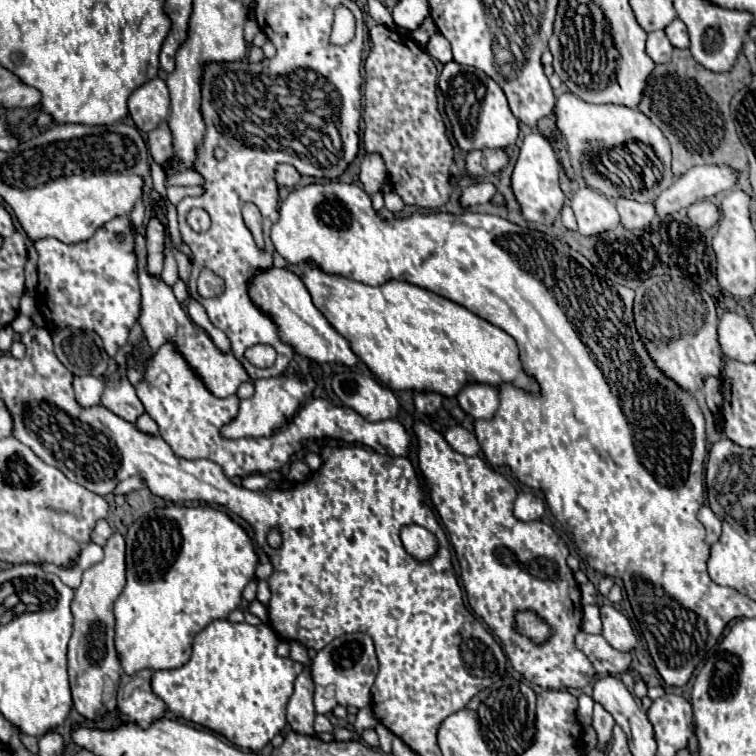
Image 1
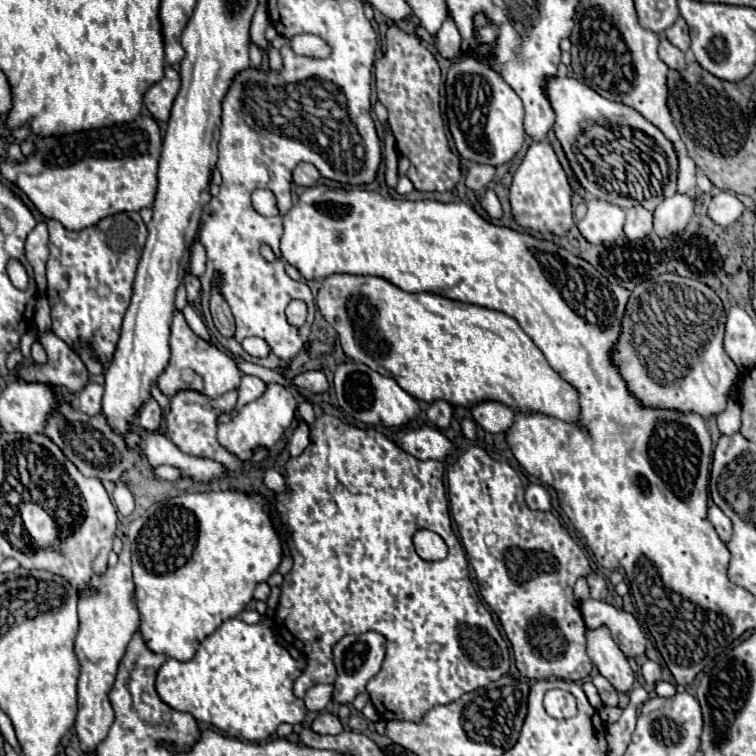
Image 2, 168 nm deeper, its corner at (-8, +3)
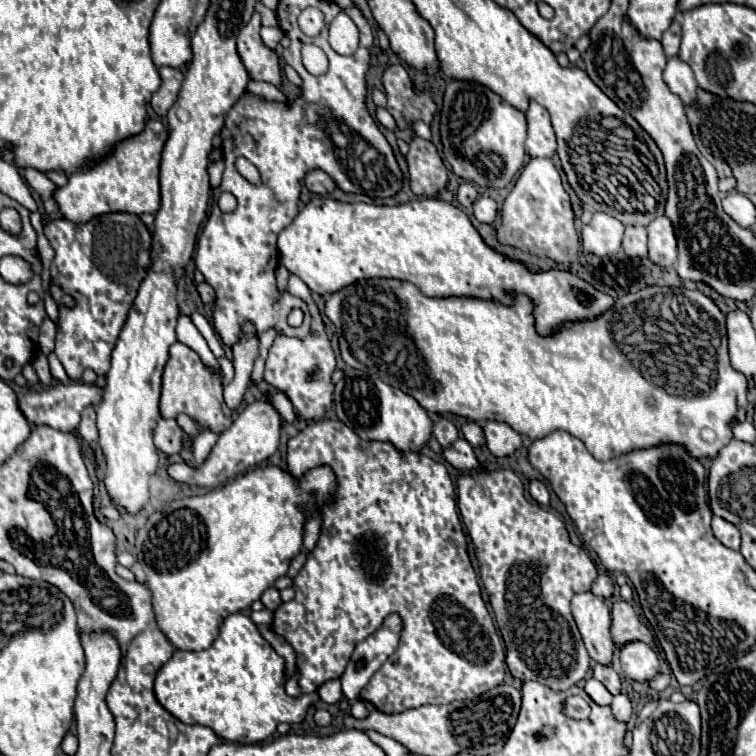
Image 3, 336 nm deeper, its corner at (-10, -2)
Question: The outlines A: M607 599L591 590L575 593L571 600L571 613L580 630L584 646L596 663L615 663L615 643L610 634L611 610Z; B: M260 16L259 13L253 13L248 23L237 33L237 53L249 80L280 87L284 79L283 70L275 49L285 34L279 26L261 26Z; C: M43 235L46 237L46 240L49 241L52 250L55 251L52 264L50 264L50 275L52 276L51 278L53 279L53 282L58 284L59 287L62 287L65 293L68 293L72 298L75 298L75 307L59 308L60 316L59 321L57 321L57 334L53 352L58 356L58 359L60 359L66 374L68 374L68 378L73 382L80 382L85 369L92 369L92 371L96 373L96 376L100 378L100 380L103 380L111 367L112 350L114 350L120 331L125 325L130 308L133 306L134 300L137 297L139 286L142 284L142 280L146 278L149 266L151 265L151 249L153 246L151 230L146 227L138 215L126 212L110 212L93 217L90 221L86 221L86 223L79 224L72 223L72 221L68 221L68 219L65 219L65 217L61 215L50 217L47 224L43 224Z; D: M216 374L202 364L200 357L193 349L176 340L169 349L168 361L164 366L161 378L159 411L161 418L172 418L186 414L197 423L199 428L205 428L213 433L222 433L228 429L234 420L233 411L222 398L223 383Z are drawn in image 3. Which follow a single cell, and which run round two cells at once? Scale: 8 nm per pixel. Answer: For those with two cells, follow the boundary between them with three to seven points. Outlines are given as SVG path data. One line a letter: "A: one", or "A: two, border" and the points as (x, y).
A: one
B: two, border (261, 26), (259, 30), (261, 41), (274, 50)
C: one
D: one

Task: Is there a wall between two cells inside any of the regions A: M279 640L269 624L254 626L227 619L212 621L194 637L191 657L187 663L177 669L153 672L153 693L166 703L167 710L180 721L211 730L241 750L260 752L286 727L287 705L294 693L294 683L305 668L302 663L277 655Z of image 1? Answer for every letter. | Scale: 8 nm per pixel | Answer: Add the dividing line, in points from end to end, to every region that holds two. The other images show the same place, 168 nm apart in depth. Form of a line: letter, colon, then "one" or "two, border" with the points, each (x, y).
A: one

